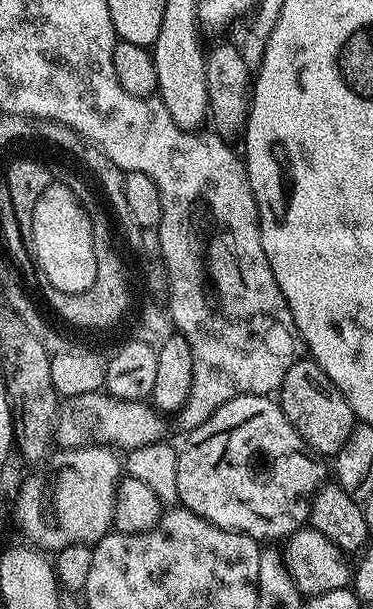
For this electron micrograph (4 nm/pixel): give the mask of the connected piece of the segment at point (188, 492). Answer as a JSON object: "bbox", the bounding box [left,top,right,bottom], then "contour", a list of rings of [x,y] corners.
{"bbox":[177,394,331,540],"contour":[[[239,394],[236,398],[227,400],[227,404],[223,404],[223,408],[219,408],[208,418],[203,424],[199,424],[195,429],[188,431],[189,439],[177,451],[177,459],[179,460],[179,492],[177,493],[177,502],[184,509],[195,512],[199,516],[203,516],[203,520],[207,520],[211,524],[215,524],[224,530],[234,530],[240,534],[246,534],[258,540],[266,540],[265,538],[278,538],[284,540],[290,534],[294,534],[296,530],[302,529],[310,521],[311,518],[311,499],[326,485],[331,470],[325,467],[326,459],[322,455],[308,446],[303,440],[303,436],[299,436],[299,432],[295,432],[295,428],[291,424],[291,420],[287,420],[287,416],[281,411],[280,405],[272,397],[264,394]]]}

